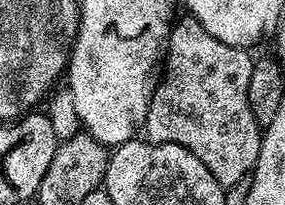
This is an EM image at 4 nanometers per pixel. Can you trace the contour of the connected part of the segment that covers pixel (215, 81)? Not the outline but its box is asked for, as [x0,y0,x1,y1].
[143,16,262,186]

